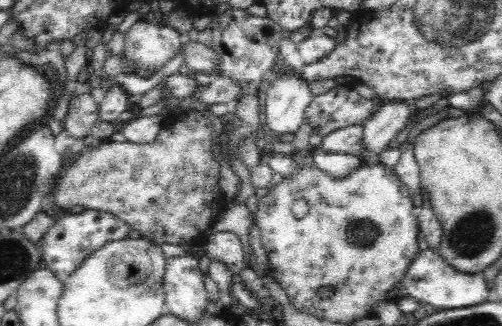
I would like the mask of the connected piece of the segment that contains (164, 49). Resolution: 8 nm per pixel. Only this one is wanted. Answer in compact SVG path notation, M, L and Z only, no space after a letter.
M137 22L125 33L122 52L138 70L136 74L147 78L177 55L182 41L182 35L169 25L156 26L151 22Z

